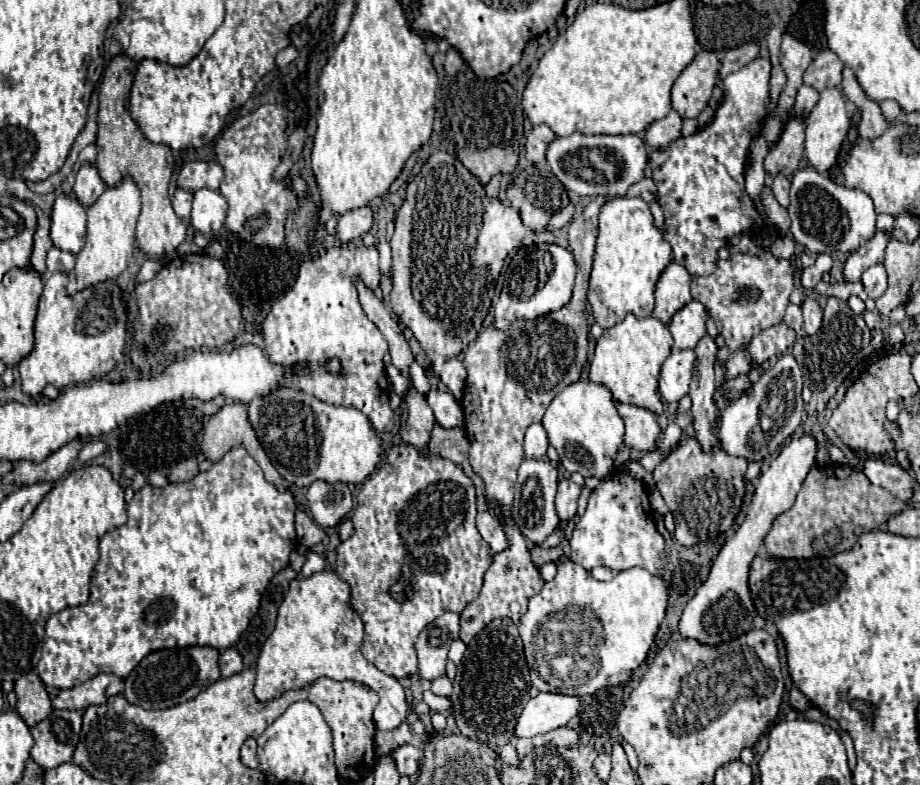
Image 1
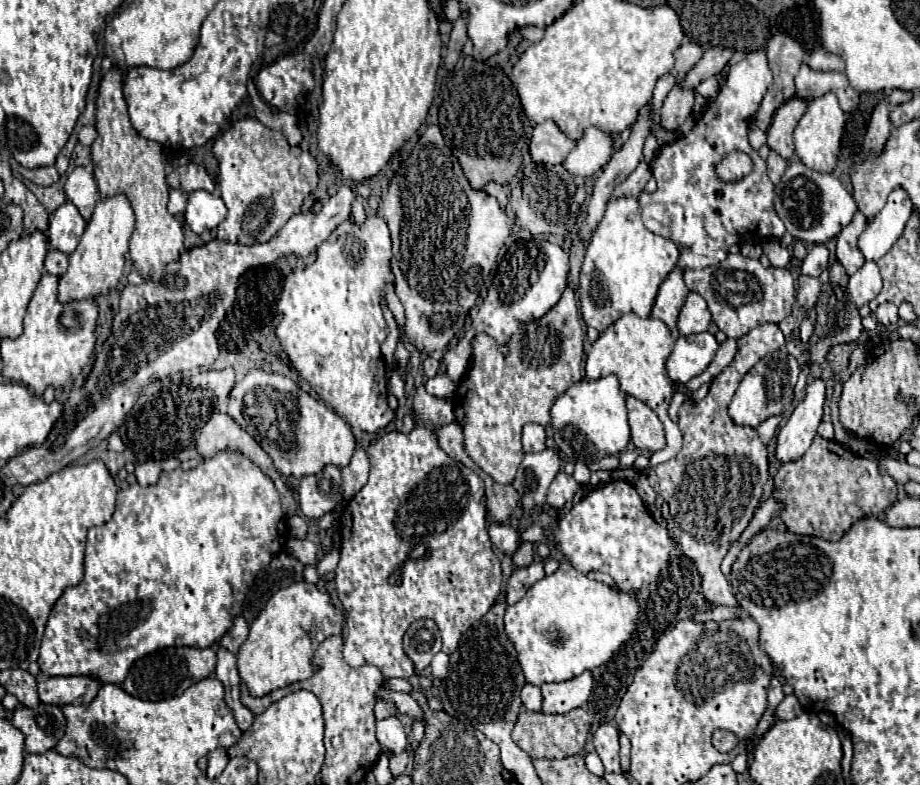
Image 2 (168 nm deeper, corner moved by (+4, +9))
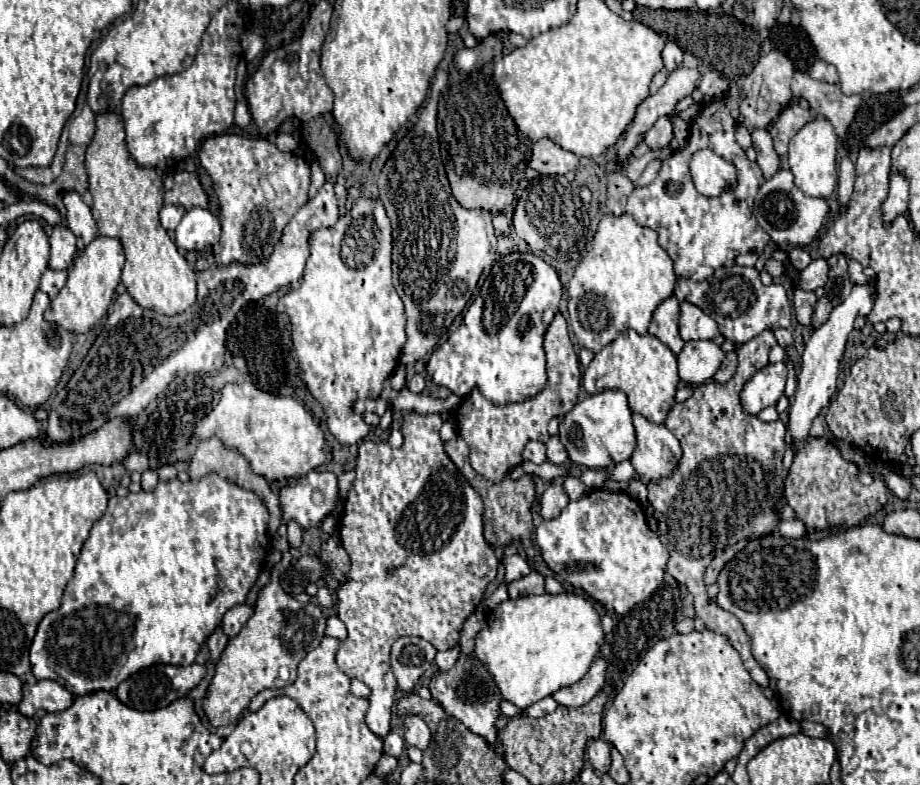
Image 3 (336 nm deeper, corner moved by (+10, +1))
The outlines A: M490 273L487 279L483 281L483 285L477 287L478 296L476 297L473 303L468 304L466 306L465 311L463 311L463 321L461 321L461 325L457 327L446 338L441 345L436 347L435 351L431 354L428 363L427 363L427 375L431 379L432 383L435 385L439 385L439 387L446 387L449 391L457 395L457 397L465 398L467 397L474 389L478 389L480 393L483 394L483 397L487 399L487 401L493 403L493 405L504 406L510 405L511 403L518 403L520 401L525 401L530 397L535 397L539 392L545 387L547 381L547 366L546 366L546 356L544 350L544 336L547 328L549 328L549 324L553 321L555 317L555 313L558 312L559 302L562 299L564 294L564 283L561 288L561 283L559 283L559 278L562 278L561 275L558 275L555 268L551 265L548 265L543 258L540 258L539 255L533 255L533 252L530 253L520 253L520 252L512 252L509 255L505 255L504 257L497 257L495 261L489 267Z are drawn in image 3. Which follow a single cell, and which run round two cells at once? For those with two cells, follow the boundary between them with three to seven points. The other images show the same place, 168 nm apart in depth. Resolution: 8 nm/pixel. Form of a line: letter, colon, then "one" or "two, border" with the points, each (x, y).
A: one

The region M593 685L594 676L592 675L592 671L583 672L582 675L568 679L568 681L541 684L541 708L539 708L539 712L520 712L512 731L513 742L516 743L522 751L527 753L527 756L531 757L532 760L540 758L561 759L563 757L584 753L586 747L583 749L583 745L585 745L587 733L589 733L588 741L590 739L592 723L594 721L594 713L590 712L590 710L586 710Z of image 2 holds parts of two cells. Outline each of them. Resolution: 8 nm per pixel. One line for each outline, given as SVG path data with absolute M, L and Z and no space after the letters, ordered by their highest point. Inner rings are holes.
M592 671L583 672L568 681L541 684L542 704L539 712L563 714L573 709L586 708L593 685Z
M586 708L573 709L569 713L563 714L520 712L512 731L512 739L532 760L540 758L561 759L584 753L586 747L583 749L583 745L585 745L587 733L589 733L588 741L590 739L593 721L594 713Z

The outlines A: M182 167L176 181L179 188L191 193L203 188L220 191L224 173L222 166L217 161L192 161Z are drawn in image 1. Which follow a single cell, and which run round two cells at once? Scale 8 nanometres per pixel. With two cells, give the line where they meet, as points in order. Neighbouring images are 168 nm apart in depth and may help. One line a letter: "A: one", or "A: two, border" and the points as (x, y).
A: one

